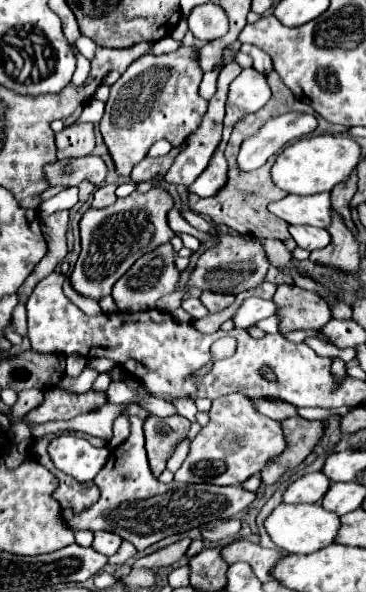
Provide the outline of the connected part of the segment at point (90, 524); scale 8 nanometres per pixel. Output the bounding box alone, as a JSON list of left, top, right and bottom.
[61,417,255,551]

